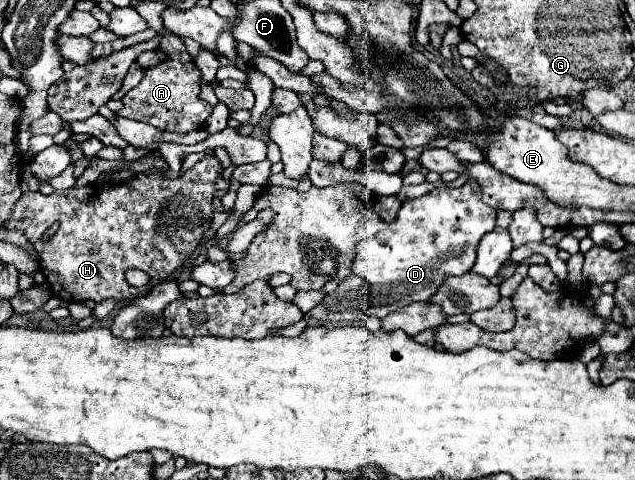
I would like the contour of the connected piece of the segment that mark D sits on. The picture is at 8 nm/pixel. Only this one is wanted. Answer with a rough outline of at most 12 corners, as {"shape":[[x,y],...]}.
{"shape":[[477,180],[405,200],[309,326],[429,302],[497,212]]}

